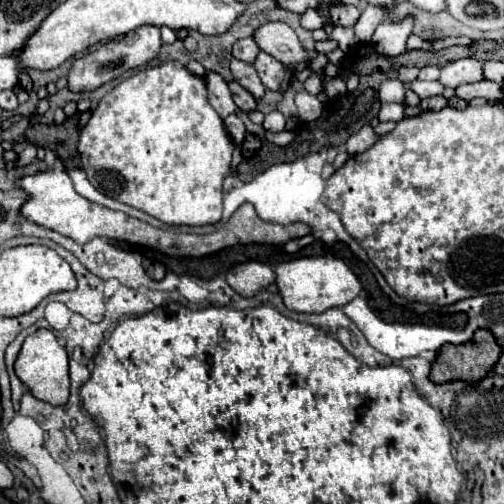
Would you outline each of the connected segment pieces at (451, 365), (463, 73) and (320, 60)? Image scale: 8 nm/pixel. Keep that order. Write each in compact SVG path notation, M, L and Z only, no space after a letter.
M489 329L475 331L473 339L463 345L443 345L439 349L437 361L431 369L431 381L435 383L449 383L449 381L479 381L491 373L495 363L501 357L501 345L495 341L493 333Z
M465 57L465 59L457 59L447 63L445 67L441 67L441 83L445 87L459 87L463 83L475 83L475 81L483 81L483 61Z
M269 21L269 23L261 25L259 29L255 29L253 39L261 51L273 55L283 65L297 65L301 61L309 61L309 67L317 75L321 75L323 67L329 61L325 53L305 51L301 47L301 41L297 39L295 31L287 23L281 23L281 21Z

